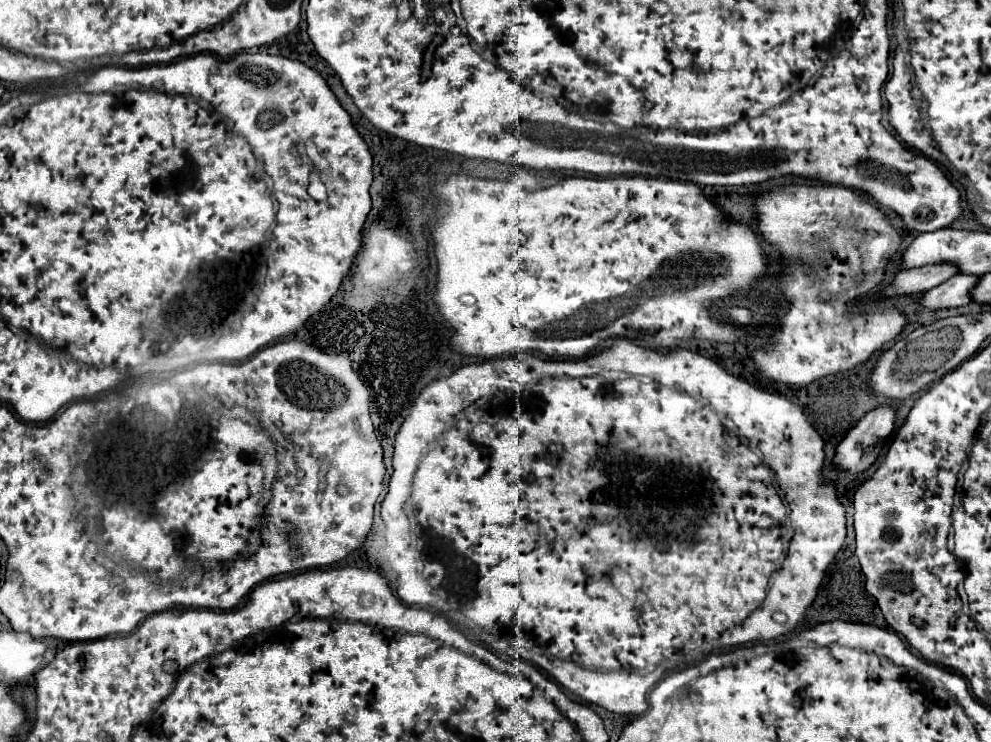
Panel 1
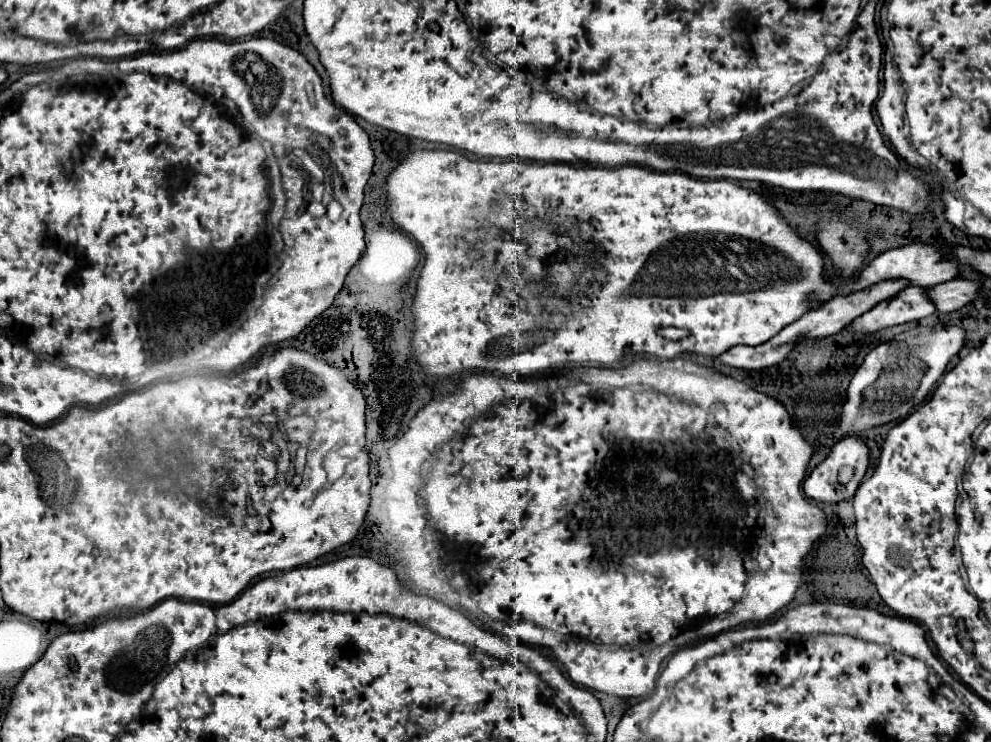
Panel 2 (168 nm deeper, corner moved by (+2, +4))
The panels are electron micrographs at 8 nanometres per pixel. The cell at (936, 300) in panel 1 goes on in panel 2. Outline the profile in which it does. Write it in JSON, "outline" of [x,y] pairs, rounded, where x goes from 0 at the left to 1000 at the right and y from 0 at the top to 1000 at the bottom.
{"outline":[[[913,387],[905,398],[893,403],[891,408],[885,408],[883,416],[877,416],[869,427],[865,427],[859,438],[855,438],[861,449],[885,449],[893,441],[927,433],[929,427],[941,425],[943,414],[935,408],[933,389],[925,387]]]}

